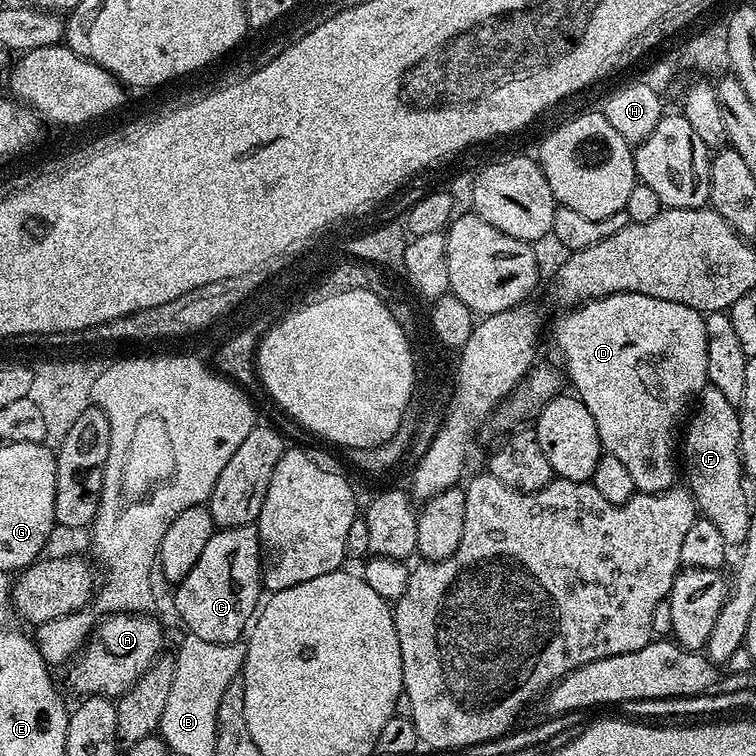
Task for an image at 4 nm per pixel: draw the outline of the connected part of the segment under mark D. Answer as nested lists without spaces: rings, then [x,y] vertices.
[[[633,292],[586,300],[575,310],[565,312],[568,312],[565,316],[557,318],[552,336],[564,355],[571,391],[590,410],[594,426],[598,426],[603,451],[626,465],[637,492],[664,492],[673,487],[676,468],[672,465],[672,451],[678,448],[676,427],[681,427],[694,397],[708,384],[704,316],[690,306]]]

